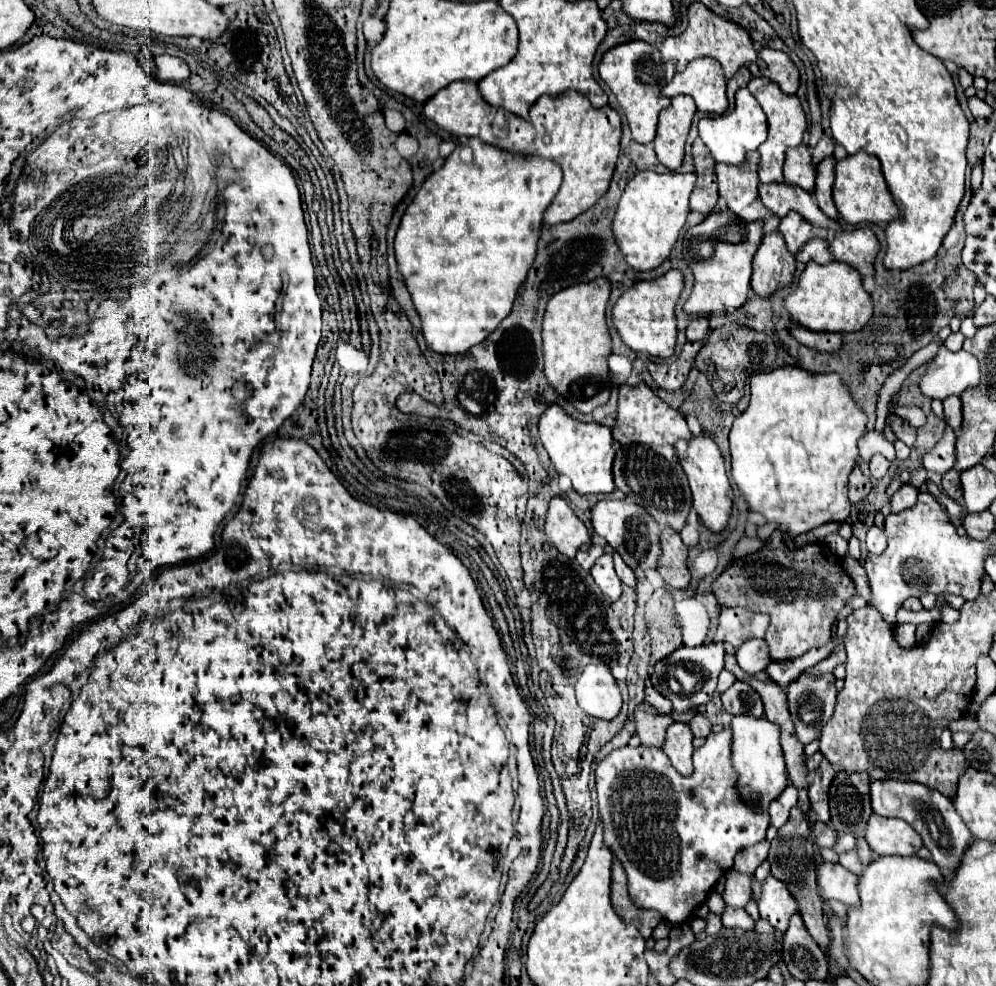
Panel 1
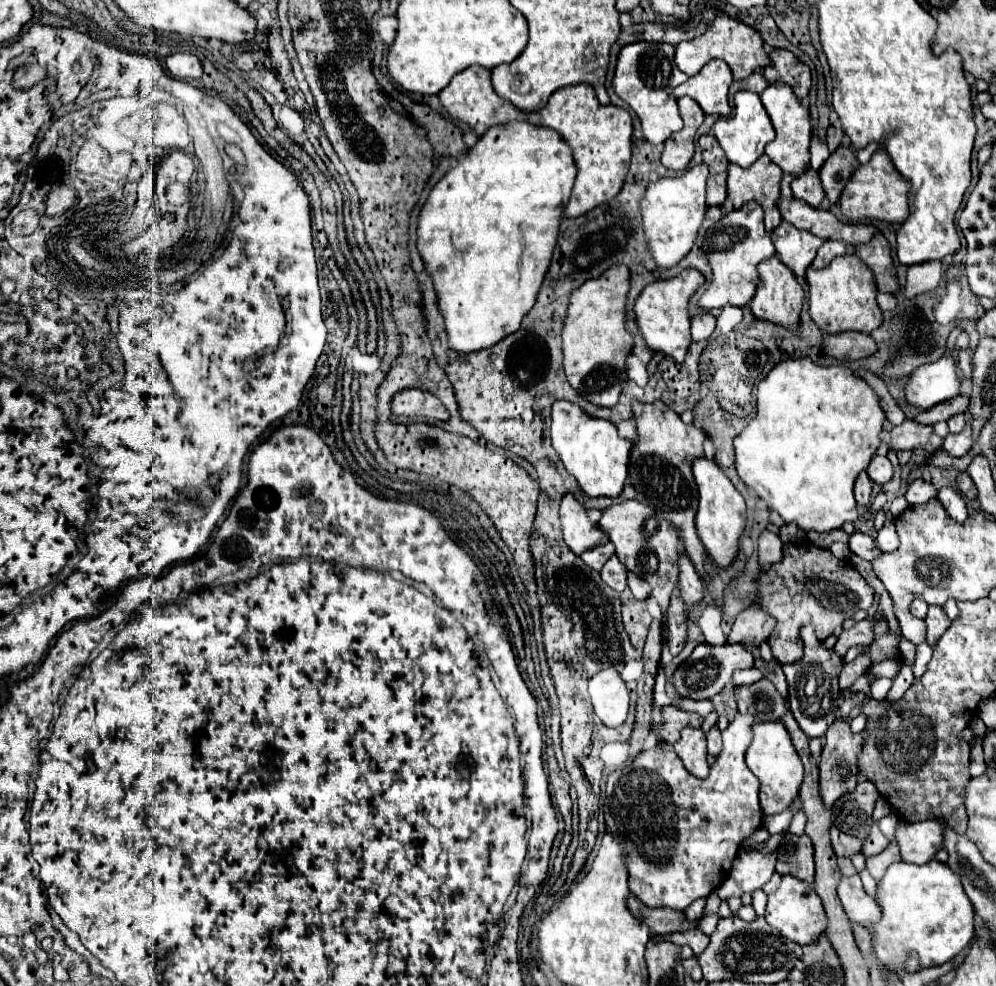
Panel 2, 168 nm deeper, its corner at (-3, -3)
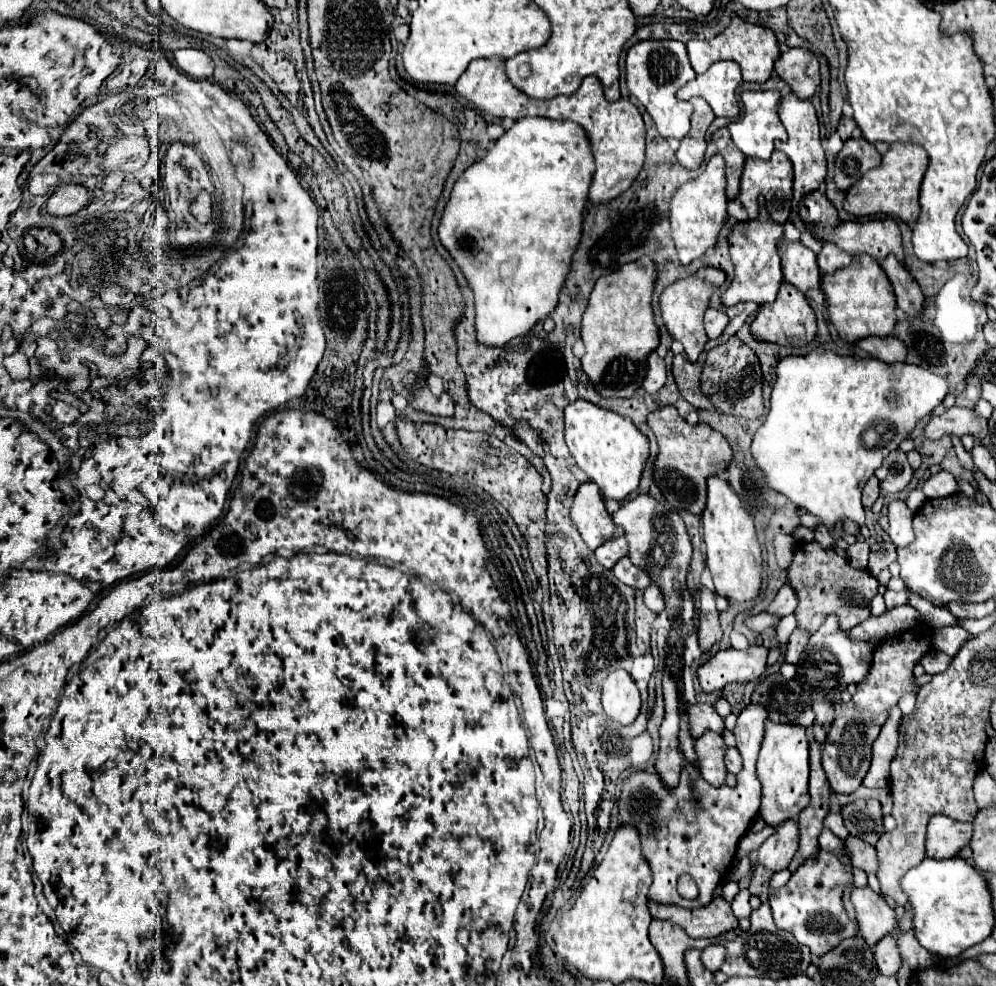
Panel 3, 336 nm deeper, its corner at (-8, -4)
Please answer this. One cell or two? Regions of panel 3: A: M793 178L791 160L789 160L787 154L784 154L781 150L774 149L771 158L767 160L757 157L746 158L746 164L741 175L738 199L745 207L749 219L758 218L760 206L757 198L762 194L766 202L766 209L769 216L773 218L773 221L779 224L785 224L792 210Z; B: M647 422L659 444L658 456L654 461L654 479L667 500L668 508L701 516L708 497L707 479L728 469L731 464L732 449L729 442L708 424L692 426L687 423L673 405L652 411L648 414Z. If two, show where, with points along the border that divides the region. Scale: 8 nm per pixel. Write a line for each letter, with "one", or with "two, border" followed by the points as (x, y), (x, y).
A: one
B: one

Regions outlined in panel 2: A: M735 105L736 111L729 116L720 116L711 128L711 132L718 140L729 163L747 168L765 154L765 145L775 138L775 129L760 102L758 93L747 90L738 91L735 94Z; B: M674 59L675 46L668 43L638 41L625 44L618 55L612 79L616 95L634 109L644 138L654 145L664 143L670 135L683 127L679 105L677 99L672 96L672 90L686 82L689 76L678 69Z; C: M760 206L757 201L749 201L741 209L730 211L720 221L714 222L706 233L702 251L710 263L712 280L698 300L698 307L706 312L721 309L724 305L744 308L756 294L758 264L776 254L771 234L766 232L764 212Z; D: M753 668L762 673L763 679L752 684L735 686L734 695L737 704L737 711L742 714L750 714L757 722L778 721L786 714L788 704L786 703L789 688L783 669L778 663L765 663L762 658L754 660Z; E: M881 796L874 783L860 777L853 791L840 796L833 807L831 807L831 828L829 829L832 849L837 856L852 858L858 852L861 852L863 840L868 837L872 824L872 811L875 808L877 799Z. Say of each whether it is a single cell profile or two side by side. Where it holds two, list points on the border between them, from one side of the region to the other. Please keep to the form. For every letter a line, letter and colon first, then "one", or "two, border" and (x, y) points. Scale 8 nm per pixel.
A: one
B: one
C: one
D: two, border (763, 678), (767, 678), (773, 684), (785, 701)
E: two, border (832, 825), (847, 833), (862, 840)

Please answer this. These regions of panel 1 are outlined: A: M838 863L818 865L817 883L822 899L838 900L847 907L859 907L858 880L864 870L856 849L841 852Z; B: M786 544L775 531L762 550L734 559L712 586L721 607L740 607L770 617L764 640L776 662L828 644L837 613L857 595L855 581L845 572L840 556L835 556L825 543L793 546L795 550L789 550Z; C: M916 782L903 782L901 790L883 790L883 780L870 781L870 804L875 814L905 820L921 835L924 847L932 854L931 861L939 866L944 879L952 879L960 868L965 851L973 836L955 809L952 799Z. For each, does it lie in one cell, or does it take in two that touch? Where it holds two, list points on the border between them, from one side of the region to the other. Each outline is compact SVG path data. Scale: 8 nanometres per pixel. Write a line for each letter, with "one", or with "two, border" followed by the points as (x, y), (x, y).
A: two, border (837, 863), (840, 863), (858, 877)
B: one
C: one

